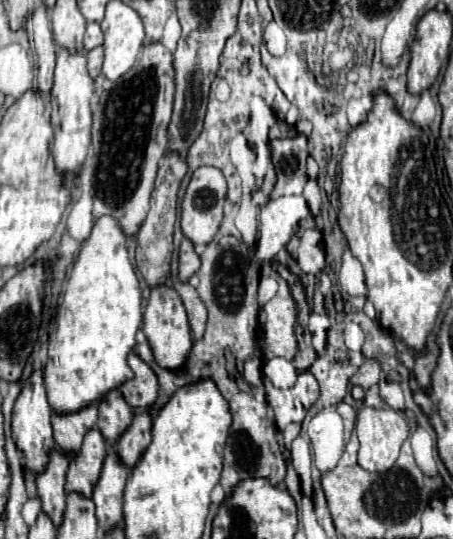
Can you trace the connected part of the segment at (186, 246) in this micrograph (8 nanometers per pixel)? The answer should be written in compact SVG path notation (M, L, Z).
M185 237L185 239L181 241L181 247L179 247L179 279L181 279L183 283L187 283L187 279L189 279L193 273L197 273L199 265L201 265L199 255L195 253L193 243Z

